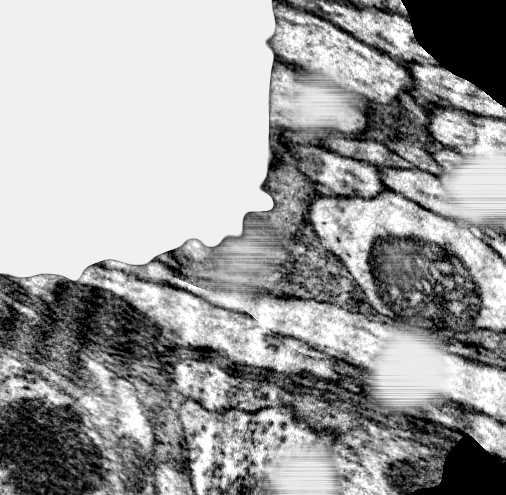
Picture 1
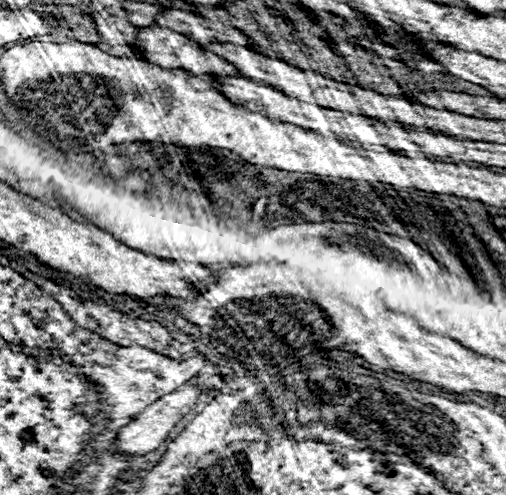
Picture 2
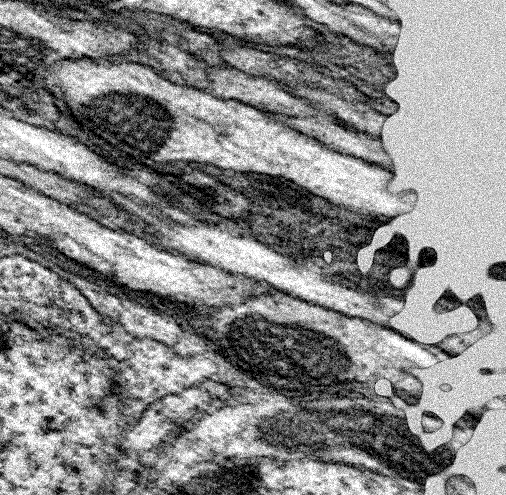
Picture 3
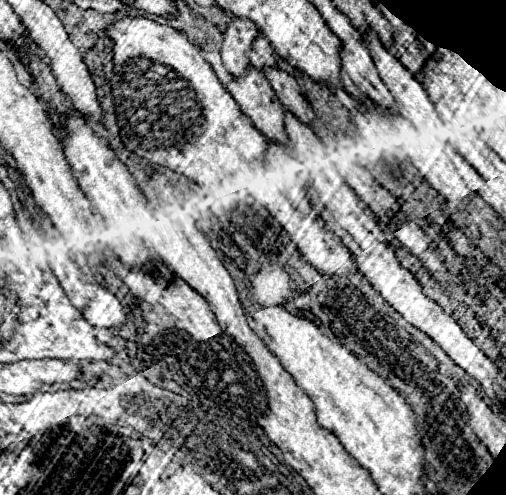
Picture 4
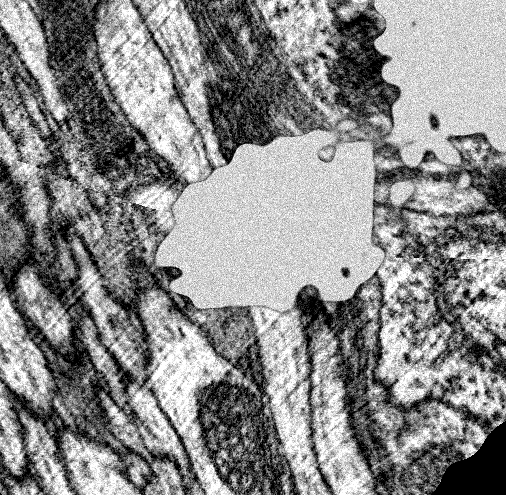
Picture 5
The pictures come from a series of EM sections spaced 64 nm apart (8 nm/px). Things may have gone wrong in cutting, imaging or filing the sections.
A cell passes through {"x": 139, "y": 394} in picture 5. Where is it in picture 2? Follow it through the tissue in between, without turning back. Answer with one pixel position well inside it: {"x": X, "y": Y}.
{"x": 159, "y": 44}

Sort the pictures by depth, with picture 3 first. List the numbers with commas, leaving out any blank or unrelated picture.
3, 2, 4, 5, 1

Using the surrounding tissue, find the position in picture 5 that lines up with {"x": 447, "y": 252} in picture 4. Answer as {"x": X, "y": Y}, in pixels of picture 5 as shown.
{"x": 33, "y": 190}

